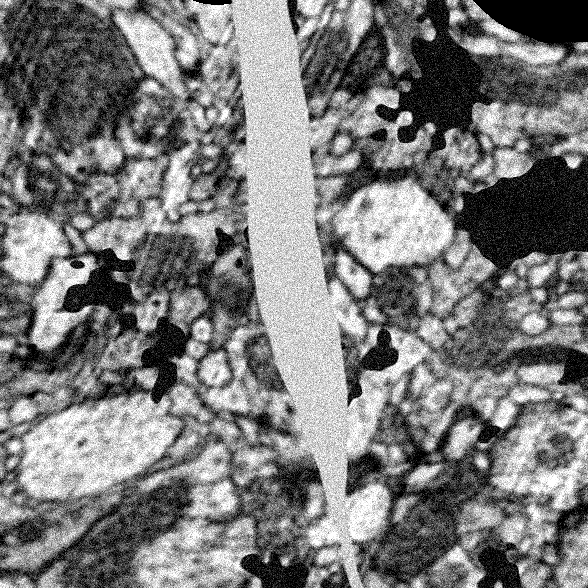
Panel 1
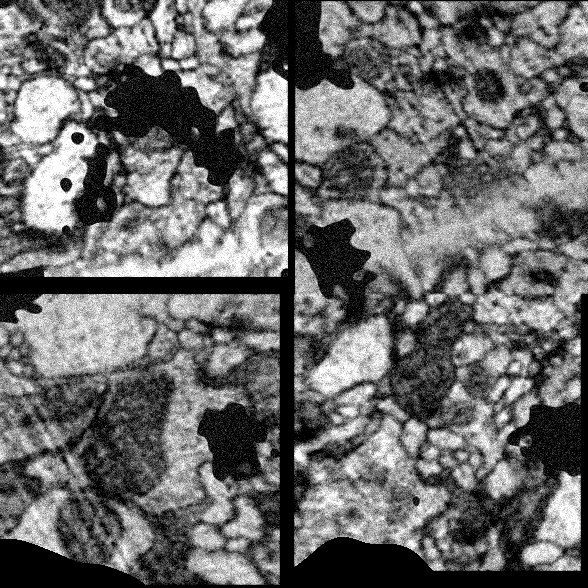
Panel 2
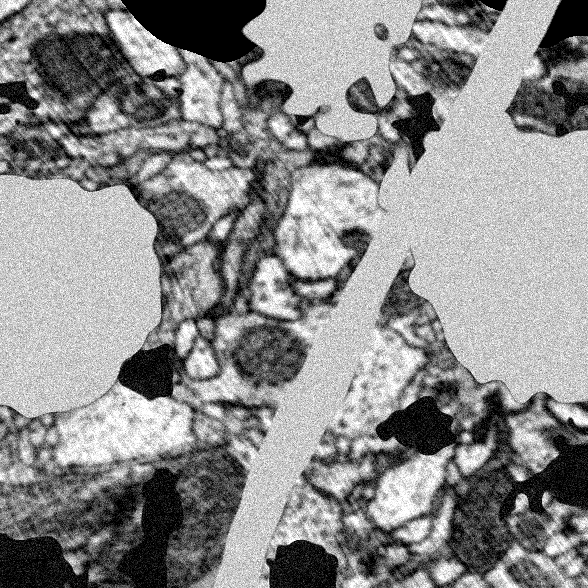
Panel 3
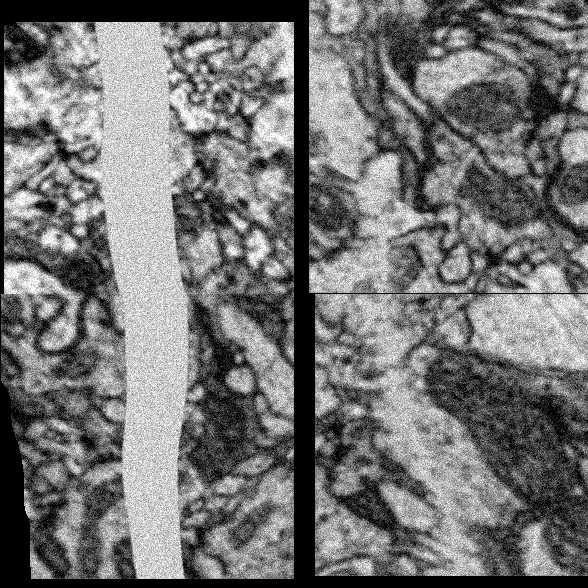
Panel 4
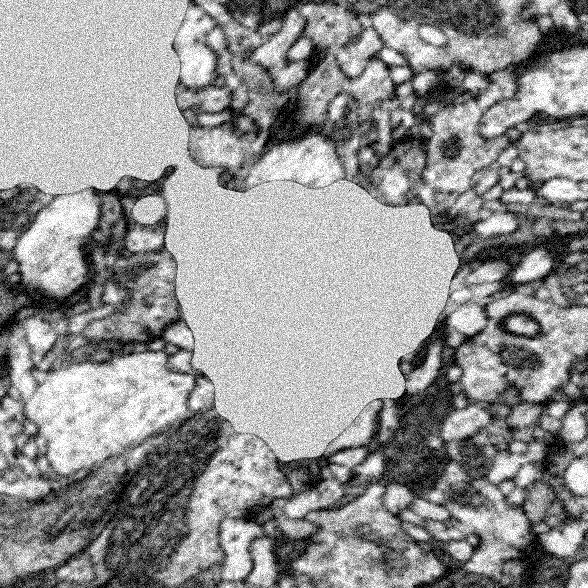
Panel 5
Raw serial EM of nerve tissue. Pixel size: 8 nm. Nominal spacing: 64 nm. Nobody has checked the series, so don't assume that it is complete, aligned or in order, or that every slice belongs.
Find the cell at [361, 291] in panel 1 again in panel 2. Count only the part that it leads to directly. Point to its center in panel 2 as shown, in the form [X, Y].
[306, 176]

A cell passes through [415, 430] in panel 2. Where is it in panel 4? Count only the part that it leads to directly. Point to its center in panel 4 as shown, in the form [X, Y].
[257, 464]

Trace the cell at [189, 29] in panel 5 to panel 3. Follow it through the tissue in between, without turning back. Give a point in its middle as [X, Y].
[201, 85]

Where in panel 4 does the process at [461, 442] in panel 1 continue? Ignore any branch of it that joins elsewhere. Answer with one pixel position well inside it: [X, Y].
[239, 379]

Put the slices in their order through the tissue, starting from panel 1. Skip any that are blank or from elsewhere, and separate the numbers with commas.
1, 2, 5, 3, 4

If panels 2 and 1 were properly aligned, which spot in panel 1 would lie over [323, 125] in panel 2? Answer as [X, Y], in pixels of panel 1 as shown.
[387, 233]

